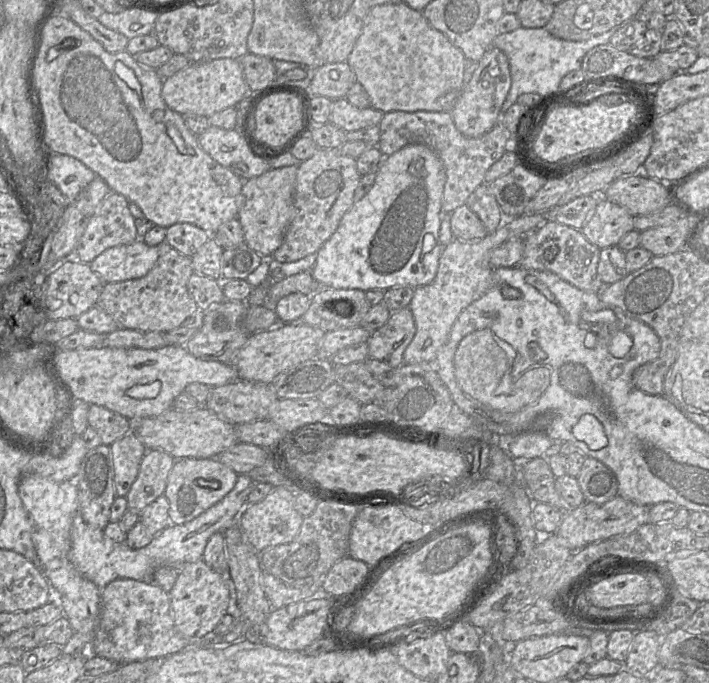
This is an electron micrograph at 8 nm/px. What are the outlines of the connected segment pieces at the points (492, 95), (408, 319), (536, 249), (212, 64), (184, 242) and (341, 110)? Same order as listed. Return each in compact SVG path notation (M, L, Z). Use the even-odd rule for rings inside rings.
M490 47L478 61L471 80L461 90L450 112L457 130L469 138L479 137L489 131L500 120L500 110L510 87L508 58L498 48Z
M408 307L392 312L388 321L371 332L368 357L397 369L403 364L403 354L416 331L412 312Z
M548 218L524 237L524 252L517 266L550 271L580 290L597 293L602 284L597 272L600 250L585 238L581 230Z
M218 58L206 62L190 62L167 79L163 79L161 96L166 105L179 114L209 117L228 107L235 107L249 96L239 59Z
M175 223L167 228L166 243L179 253L192 257L210 238L210 234L191 223Z
M344 97L333 101L329 122L345 132L350 132L379 125L383 115L382 111L373 107L356 107Z

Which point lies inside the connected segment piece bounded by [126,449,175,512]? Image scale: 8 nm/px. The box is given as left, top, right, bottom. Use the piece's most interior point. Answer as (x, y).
(155, 466)

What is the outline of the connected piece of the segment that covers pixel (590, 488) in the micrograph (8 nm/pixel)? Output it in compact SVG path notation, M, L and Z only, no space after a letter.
M586 457L576 478L586 502L603 504L618 495L616 476L597 459Z

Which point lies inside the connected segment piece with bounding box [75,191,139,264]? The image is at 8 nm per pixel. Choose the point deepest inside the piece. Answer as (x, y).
(112, 224)

